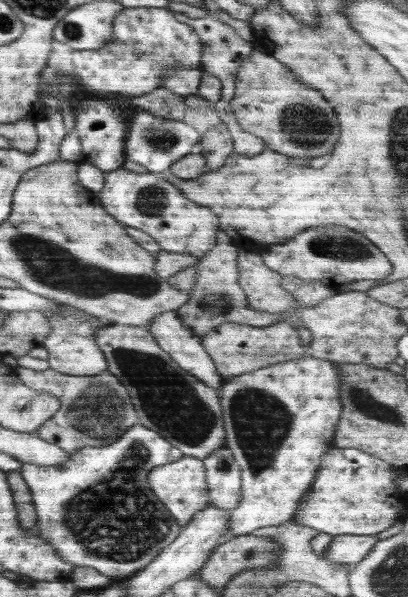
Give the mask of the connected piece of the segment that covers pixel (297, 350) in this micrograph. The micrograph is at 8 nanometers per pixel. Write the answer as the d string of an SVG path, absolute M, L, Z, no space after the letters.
M286 321L262 328L242 323L224 323L202 337L202 346L214 361L223 381L268 365L299 359L310 353L309 345L301 346L298 332L293 331L293 328L289 329Z

